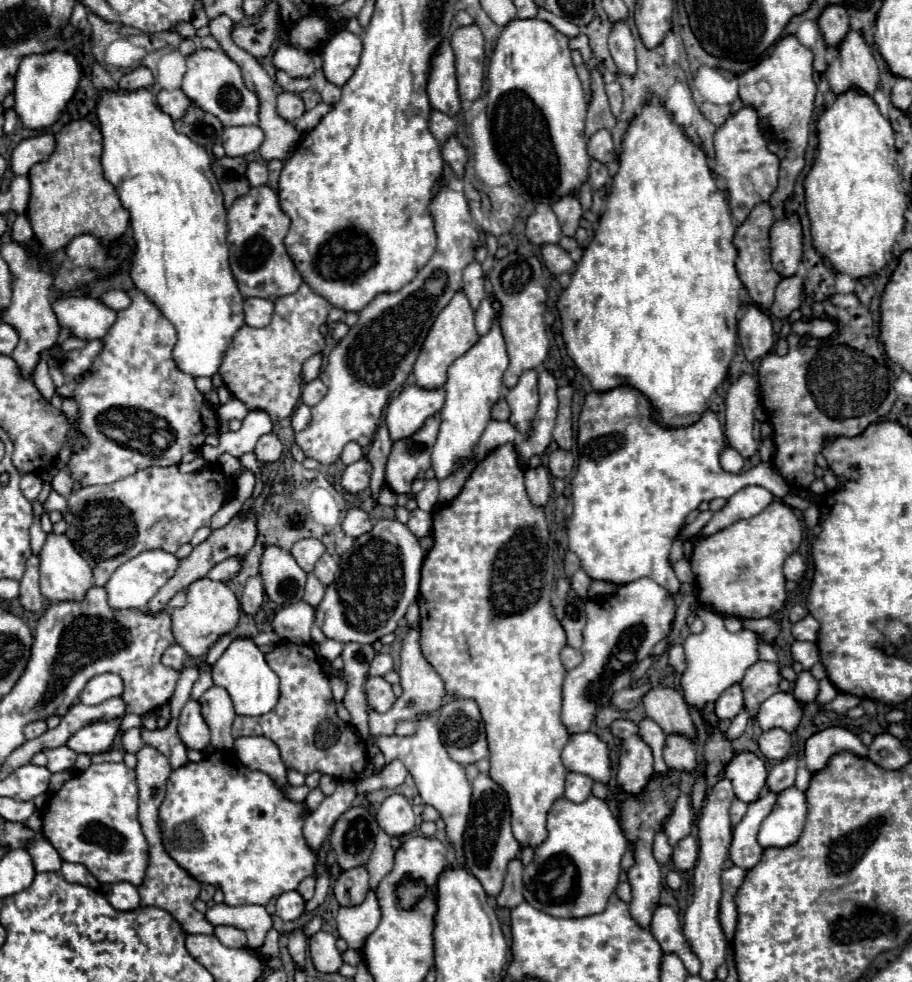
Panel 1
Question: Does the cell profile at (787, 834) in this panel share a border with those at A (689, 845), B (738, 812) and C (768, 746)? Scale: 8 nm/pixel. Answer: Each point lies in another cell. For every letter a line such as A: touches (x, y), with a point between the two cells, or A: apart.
A: apart
B: apart
C: apart

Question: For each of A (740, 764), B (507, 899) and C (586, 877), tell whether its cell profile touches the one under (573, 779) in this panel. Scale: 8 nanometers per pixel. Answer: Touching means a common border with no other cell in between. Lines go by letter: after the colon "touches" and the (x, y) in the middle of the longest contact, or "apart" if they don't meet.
A: apart
B: apart
C: touches (576, 801)

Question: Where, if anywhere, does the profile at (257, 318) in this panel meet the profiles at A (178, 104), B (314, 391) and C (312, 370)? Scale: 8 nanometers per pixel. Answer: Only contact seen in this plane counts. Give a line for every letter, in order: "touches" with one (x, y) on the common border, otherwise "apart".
A: apart
B: apart
C: apart

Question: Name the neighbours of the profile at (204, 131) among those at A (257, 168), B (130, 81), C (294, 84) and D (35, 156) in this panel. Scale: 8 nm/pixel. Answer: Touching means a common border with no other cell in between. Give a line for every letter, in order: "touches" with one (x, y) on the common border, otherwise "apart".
A: apart
B: apart
C: apart
D: apart

